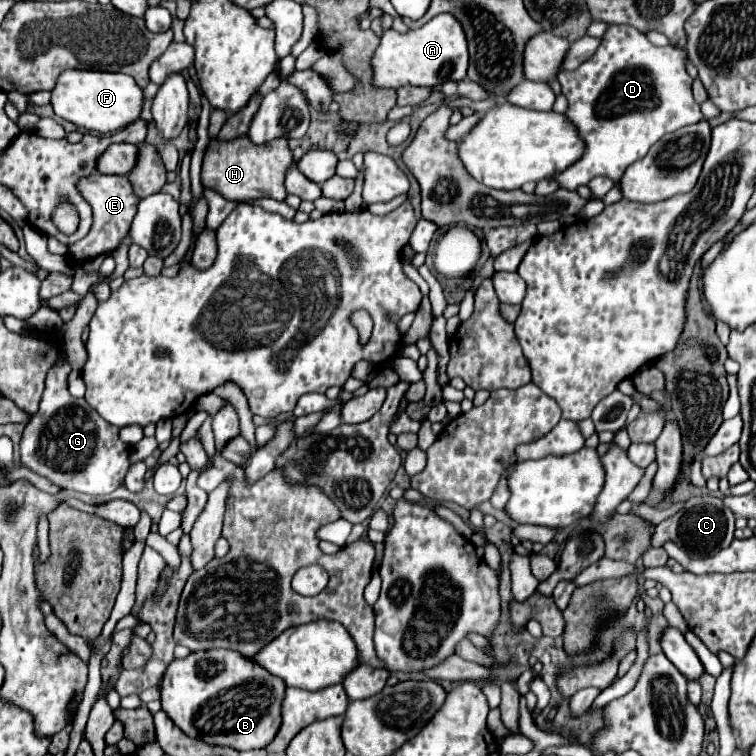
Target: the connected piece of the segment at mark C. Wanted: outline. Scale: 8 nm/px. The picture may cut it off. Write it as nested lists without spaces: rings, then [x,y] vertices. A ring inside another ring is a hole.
[[[697,495],[697,497],[691,497],[677,515],[673,515],[671,519],[655,527],[651,543],[659,547],[665,541],[675,541],[689,555],[707,557],[707,555],[715,555],[717,551],[725,549],[735,539],[733,531],[735,531],[735,517],[729,509],[723,507],[723,501],[713,495]]]

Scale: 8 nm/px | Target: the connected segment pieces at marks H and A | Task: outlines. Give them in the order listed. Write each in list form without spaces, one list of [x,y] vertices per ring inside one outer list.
[[[241,135],[233,141],[219,141],[211,139],[205,157],[203,157],[203,171],[201,171],[201,181],[205,187],[215,189],[229,201],[247,201],[247,199],[257,199],[257,197],[271,197],[277,201],[283,201],[287,191],[283,187],[285,171],[293,161],[287,139],[277,137],[265,145],[255,145],[249,141],[247,135]]]
[[[441,13],[433,17],[427,25],[419,29],[409,29],[407,33],[397,33],[393,29],[383,31],[381,45],[373,55],[373,83],[377,87],[433,87],[443,81],[461,81],[467,75],[469,53],[465,31],[461,23],[451,13]]]

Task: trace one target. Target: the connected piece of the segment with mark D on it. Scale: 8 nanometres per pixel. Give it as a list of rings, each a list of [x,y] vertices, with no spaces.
[[[609,25],[597,53],[587,63],[583,63],[575,71],[561,71],[557,79],[569,101],[567,117],[577,125],[581,137],[587,143],[587,149],[577,163],[573,163],[569,169],[555,175],[559,185],[569,191],[575,191],[577,187],[587,185],[593,177],[599,177],[599,175],[619,183],[625,169],[631,163],[645,157],[657,139],[685,125],[701,121],[703,115],[699,105],[693,101],[693,93],[691,93],[693,79],[689,77],[685,63],[687,63],[685,49],[679,49],[673,45],[655,47],[647,41],[645,33],[629,25]]]

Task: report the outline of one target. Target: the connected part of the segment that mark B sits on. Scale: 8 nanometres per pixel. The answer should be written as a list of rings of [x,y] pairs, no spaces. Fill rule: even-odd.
[[[209,649],[191,653],[185,659],[175,659],[161,681],[161,705],[163,711],[173,719],[173,723],[189,737],[201,739],[209,745],[233,747],[237,751],[261,749],[277,735],[281,727],[281,701],[285,697],[285,685],[279,677],[273,677],[269,671],[261,669],[255,659],[241,657],[237,651],[229,649]]]

